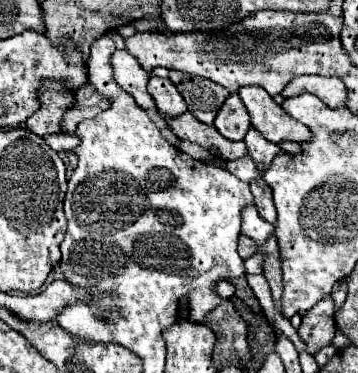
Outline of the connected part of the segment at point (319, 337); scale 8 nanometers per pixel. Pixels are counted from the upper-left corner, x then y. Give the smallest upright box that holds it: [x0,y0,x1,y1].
[298,296,336,356]

